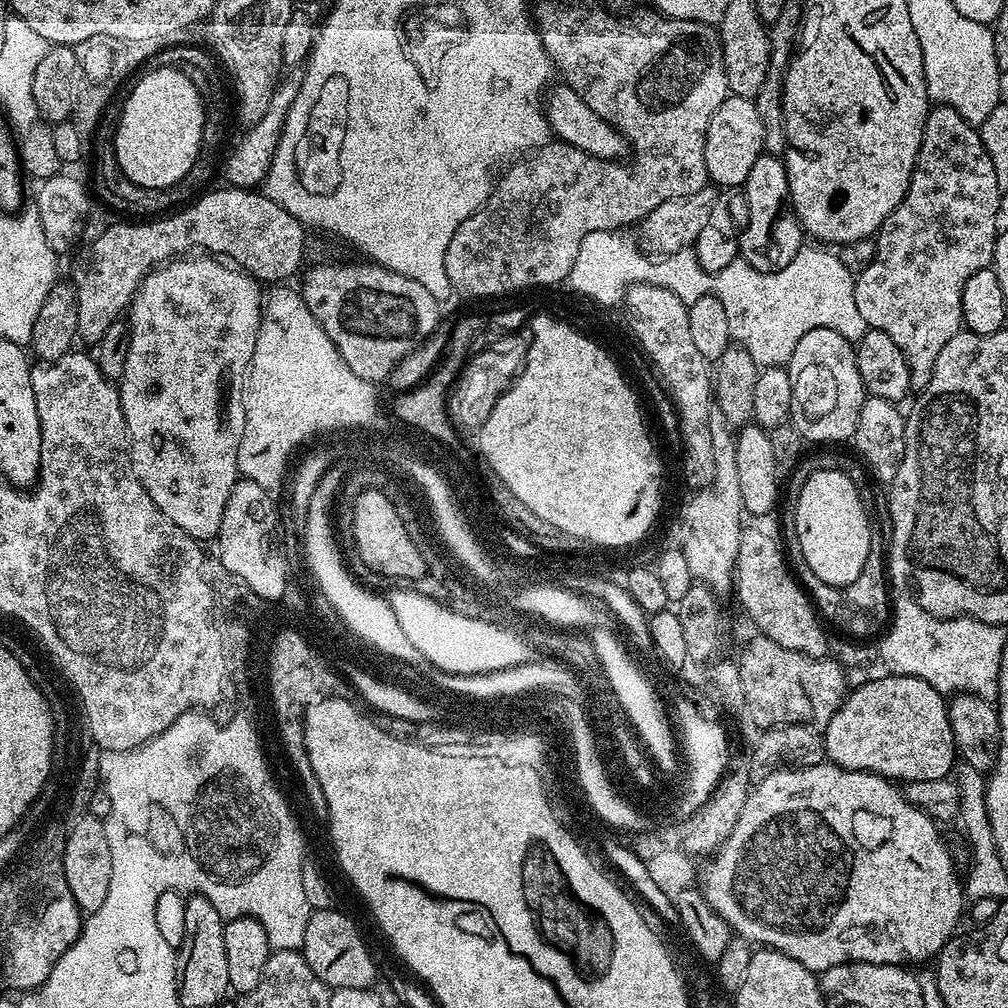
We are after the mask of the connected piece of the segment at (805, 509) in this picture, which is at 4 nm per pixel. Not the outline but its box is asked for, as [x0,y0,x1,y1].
[796,468,870,590]

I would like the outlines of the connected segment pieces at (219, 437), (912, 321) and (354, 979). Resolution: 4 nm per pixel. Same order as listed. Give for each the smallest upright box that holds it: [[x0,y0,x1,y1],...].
[[119,254,262,542],[854,106,1002,390],[302,907,376,989]]

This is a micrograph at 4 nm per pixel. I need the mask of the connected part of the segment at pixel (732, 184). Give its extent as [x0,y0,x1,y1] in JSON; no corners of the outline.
[706,94,765,190]

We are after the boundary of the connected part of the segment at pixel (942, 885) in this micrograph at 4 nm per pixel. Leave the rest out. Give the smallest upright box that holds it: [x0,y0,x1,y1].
[698,762,966,974]

